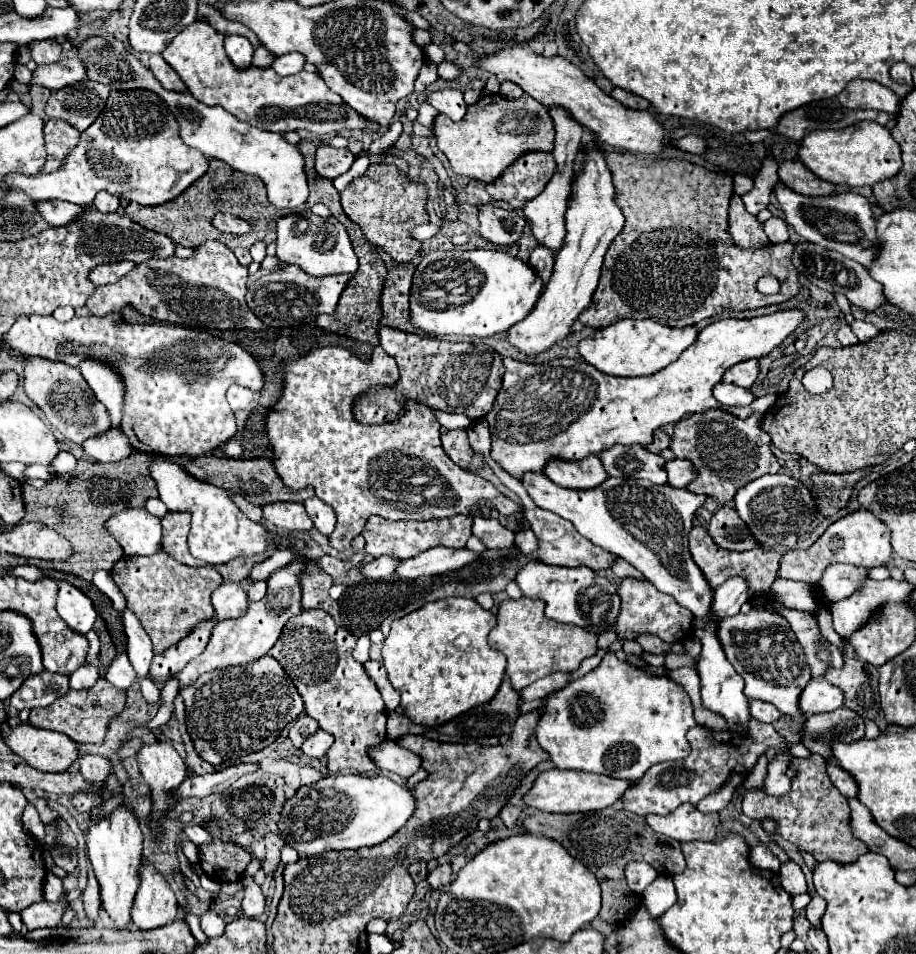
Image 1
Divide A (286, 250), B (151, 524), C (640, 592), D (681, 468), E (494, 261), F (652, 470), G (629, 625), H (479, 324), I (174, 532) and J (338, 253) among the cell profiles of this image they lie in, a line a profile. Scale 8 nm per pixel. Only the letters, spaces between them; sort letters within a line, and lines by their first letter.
A J
B
C G
D
E H
F
I

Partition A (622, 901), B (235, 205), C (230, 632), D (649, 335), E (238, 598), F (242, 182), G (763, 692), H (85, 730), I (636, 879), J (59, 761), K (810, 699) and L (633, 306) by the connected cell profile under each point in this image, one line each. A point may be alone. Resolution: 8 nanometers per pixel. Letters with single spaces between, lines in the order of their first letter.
A
B F
C
D
E
G
H
I
J
K
L

